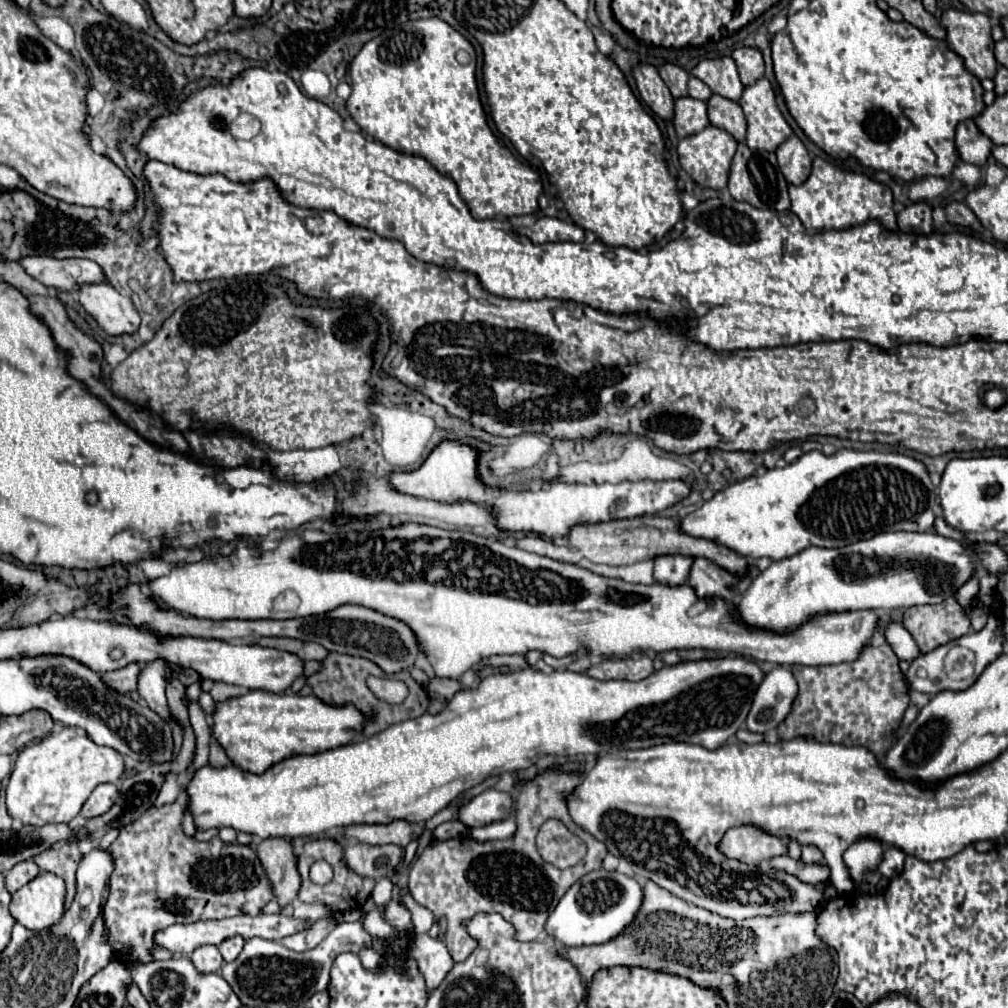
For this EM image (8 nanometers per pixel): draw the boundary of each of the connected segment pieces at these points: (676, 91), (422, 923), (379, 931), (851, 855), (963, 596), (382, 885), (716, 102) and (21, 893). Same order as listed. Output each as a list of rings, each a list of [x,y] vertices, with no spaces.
[[[664,63],[658,67],[660,71],[660,77],[664,79],[664,83],[668,85],[670,93],[674,95],[674,99],[678,97],[686,97],[686,83],[688,83],[688,71],[684,71],[682,67],[674,65],[674,63]]]
[[[402,890],[402,901],[412,913],[412,921],[414,921],[414,931],[416,933],[428,933],[430,927],[434,925],[434,917],[428,909],[422,909],[412,898],[408,890]]]
[[[382,907],[374,909],[372,913],[368,913],[368,915],[364,917],[364,925],[366,925],[366,931],[368,931],[368,933],[378,935],[380,939],[390,939],[390,937],[392,937],[390,925],[386,925],[386,923],[382,921]]]
[[[858,841],[858,845],[850,845],[844,853],[844,863],[850,869],[856,887],[862,885],[864,875],[878,867],[878,861],[882,861],[882,845],[878,845],[878,841]]]
[[[972,575],[972,577],[956,591],[956,599],[958,599],[960,605],[964,605],[964,607],[968,609],[970,603],[972,603],[972,599],[976,597],[976,593],[978,593],[978,577]]]
[[[384,877],[376,883],[376,887],[372,891],[372,899],[378,905],[386,905],[386,901],[390,901],[390,897],[392,897],[392,889],[394,889],[394,883],[388,877]]]
[[[712,95],[708,101],[708,117],[710,123],[726,129],[736,141],[744,141],[746,137],[746,119],[740,105],[722,95]]]
[[[46,871],[12,895],[10,913],[24,927],[40,931],[60,921],[64,913],[64,895],[64,879]]]

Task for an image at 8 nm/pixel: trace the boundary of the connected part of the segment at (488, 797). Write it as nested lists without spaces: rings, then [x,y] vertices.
[[[488,789],[458,809],[456,819],[466,827],[482,827],[502,817],[510,817],[512,795]]]

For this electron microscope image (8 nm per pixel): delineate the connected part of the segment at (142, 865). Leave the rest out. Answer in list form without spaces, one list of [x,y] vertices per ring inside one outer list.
[[[178,799],[170,805],[150,807],[140,819],[124,827],[118,839],[108,847],[112,855],[114,871],[110,875],[110,897],[104,905],[104,929],[108,943],[114,951],[114,957],[132,965],[132,963],[152,963],[152,951],[158,949],[154,937],[158,931],[174,923],[196,923],[206,919],[226,919],[240,913],[260,915],[262,909],[274,899],[274,889],[268,875],[262,869],[258,853],[248,845],[232,843],[226,845],[218,837],[210,841],[196,841],[182,831],[184,817],[184,799]]]

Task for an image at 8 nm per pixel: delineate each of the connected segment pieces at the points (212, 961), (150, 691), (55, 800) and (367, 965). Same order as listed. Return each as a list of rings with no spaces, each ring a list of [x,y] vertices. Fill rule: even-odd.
[[[204,945],[204,947],[198,947],[192,955],[190,955],[194,967],[204,973],[204,975],[210,975],[210,973],[218,973],[222,969],[222,955],[218,951],[218,947],[214,945]]]
[[[160,659],[144,665],[142,677],[138,679],[138,693],[148,703],[148,707],[166,721],[166,719],[172,719],[172,713],[168,709],[166,695],[164,695],[164,689],[166,689],[164,665],[166,663]]]
[[[64,727],[60,733],[46,735],[18,753],[6,787],[8,815],[26,825],[68,823],[80,813],[84,801],[90,797],[96,785],[118,783],[122,773],[124,759],[116,749],[100,747],[90,737]],[[40,807],[54,809],[54,813],[40,813]]]
[[[364,949],[364,951],[360,953],[360,961],[362,961],[364,969],[368,969],[368,971],[374,971],[374,969],[378,967],[380,955],[378,955],[374,949]]]

